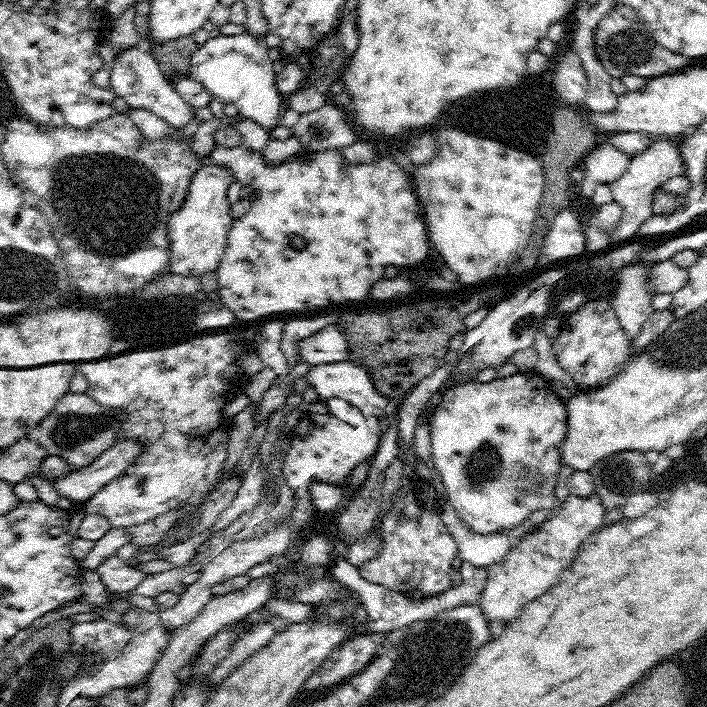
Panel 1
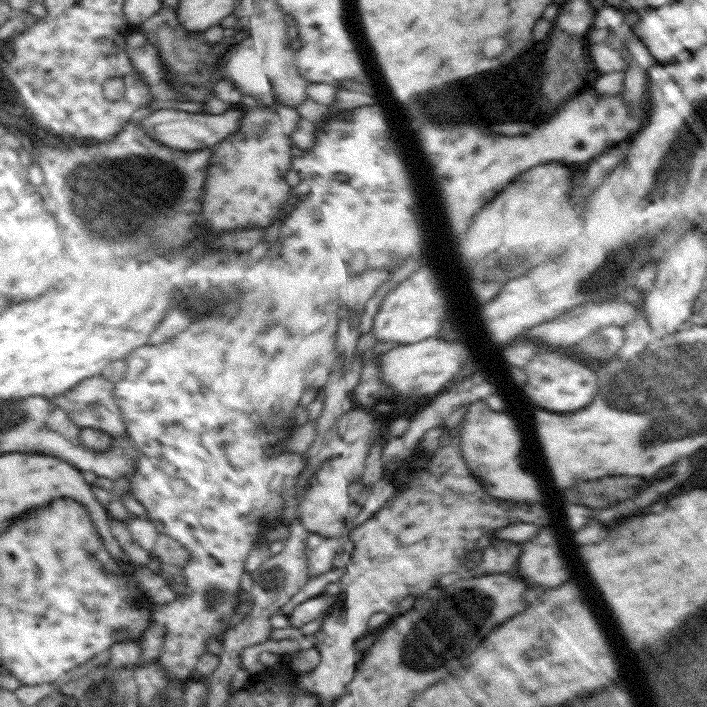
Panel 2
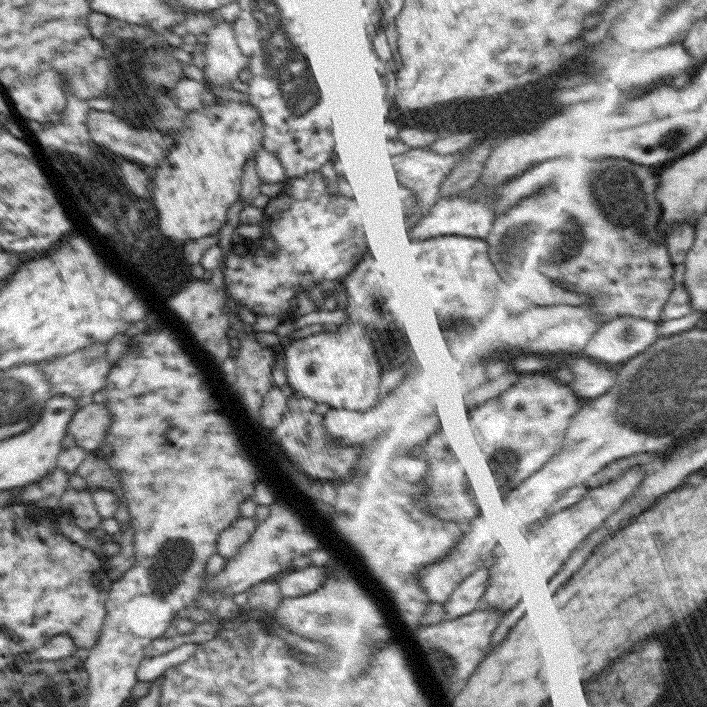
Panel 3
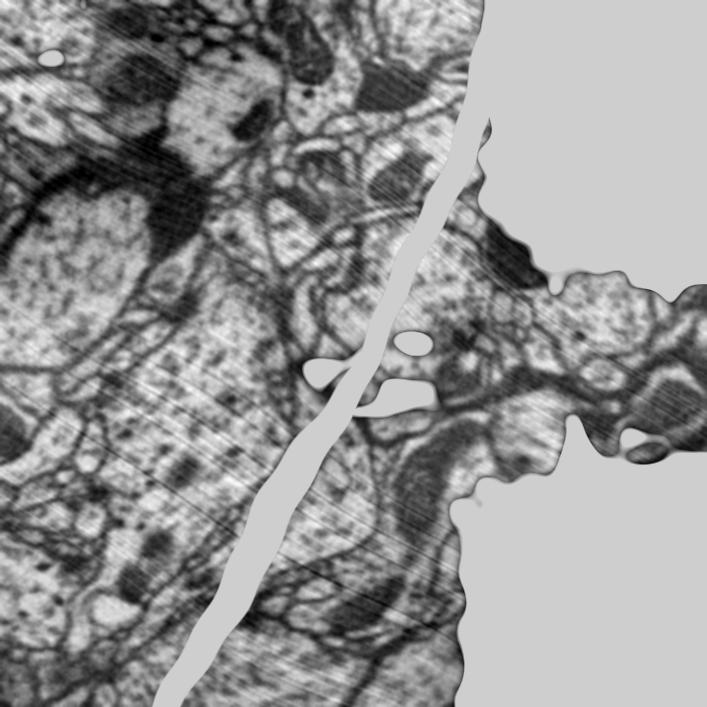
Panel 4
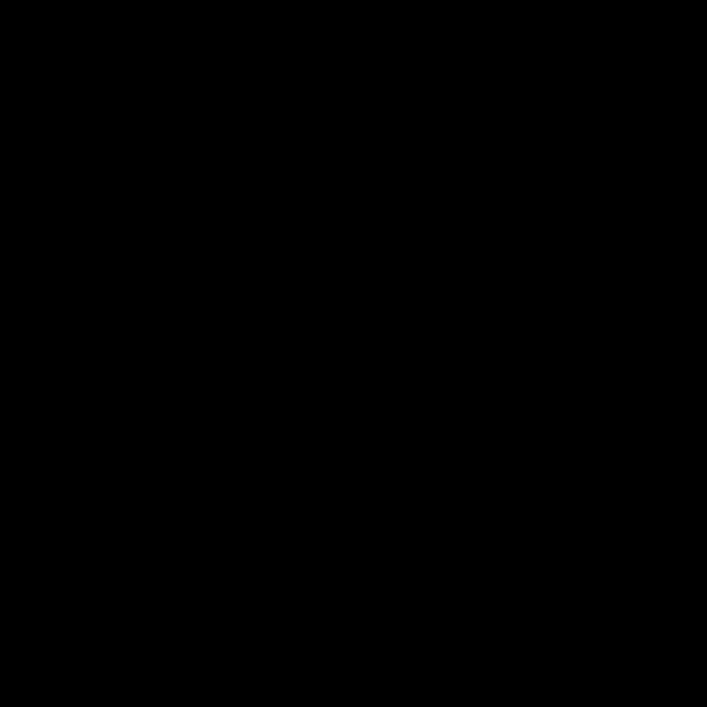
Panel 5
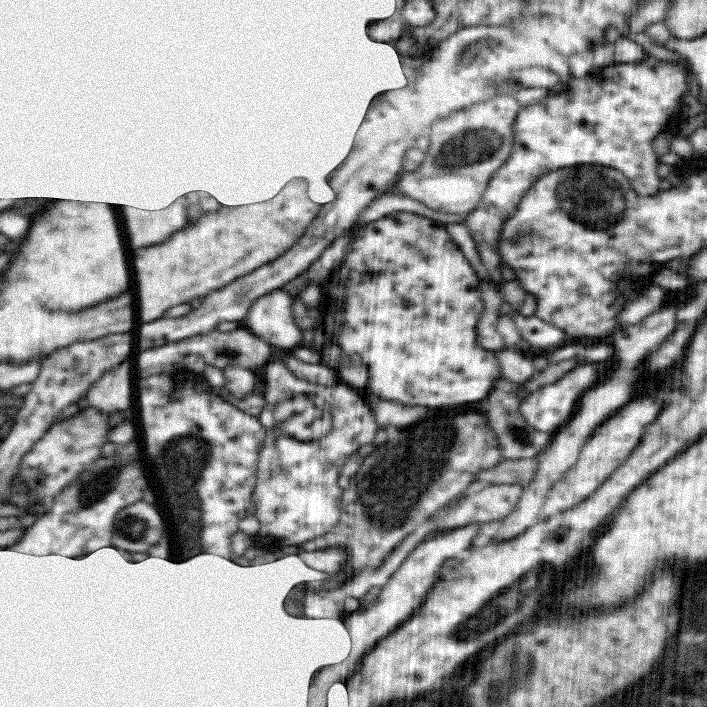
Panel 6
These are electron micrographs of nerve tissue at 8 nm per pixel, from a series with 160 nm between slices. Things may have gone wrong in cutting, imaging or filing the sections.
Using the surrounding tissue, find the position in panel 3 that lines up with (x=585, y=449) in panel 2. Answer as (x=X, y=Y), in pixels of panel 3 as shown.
(x=619, y=433)

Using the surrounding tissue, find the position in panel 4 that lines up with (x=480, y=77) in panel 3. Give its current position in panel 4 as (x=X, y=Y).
(x=451, y=57)

